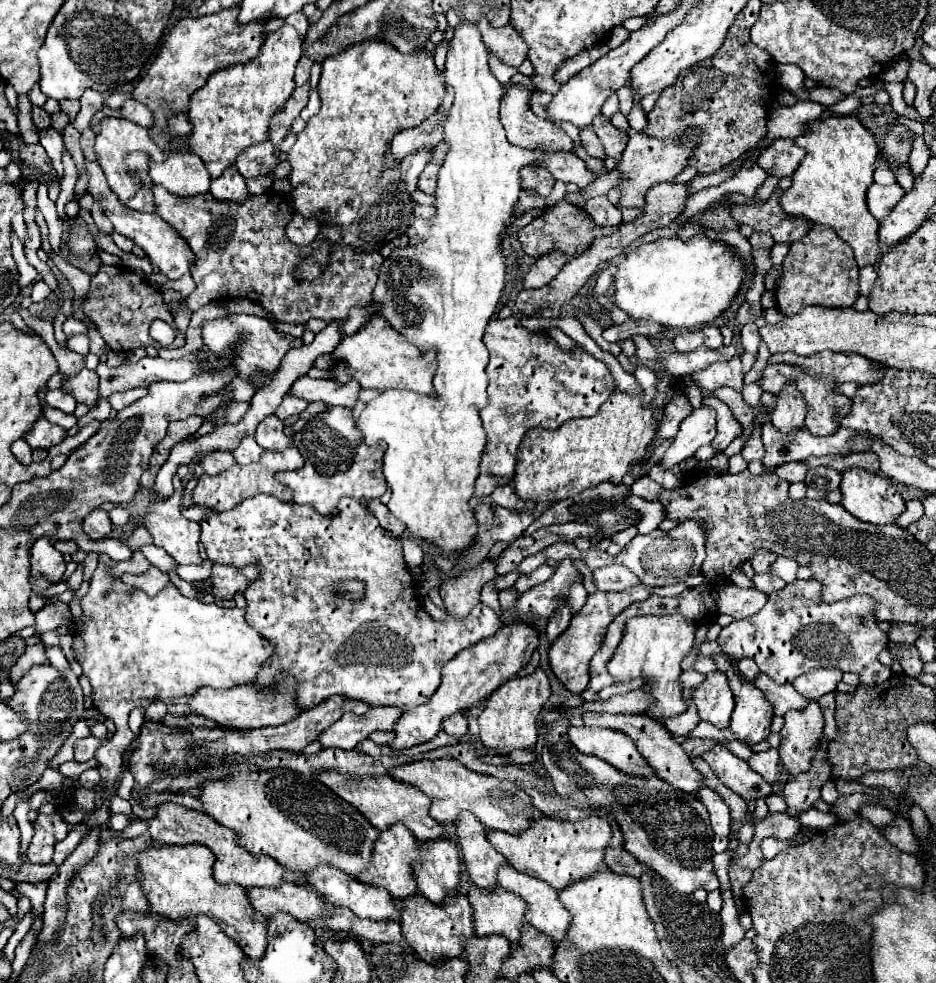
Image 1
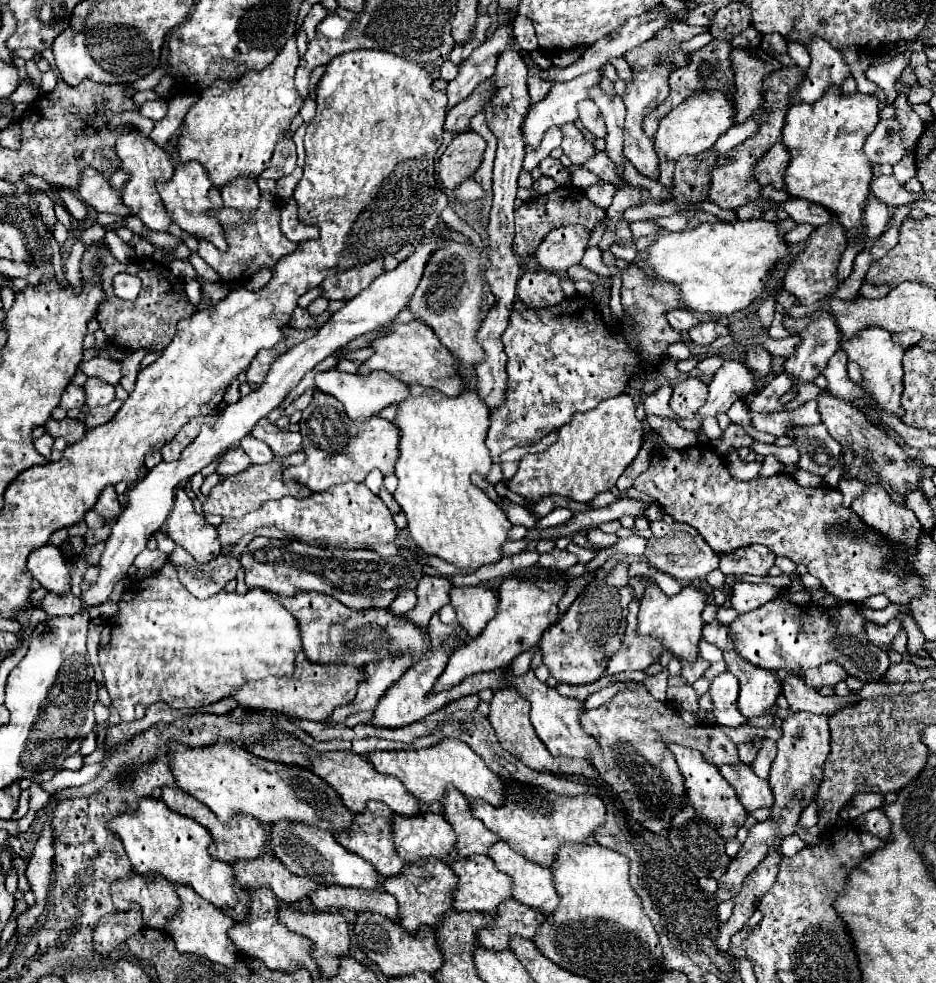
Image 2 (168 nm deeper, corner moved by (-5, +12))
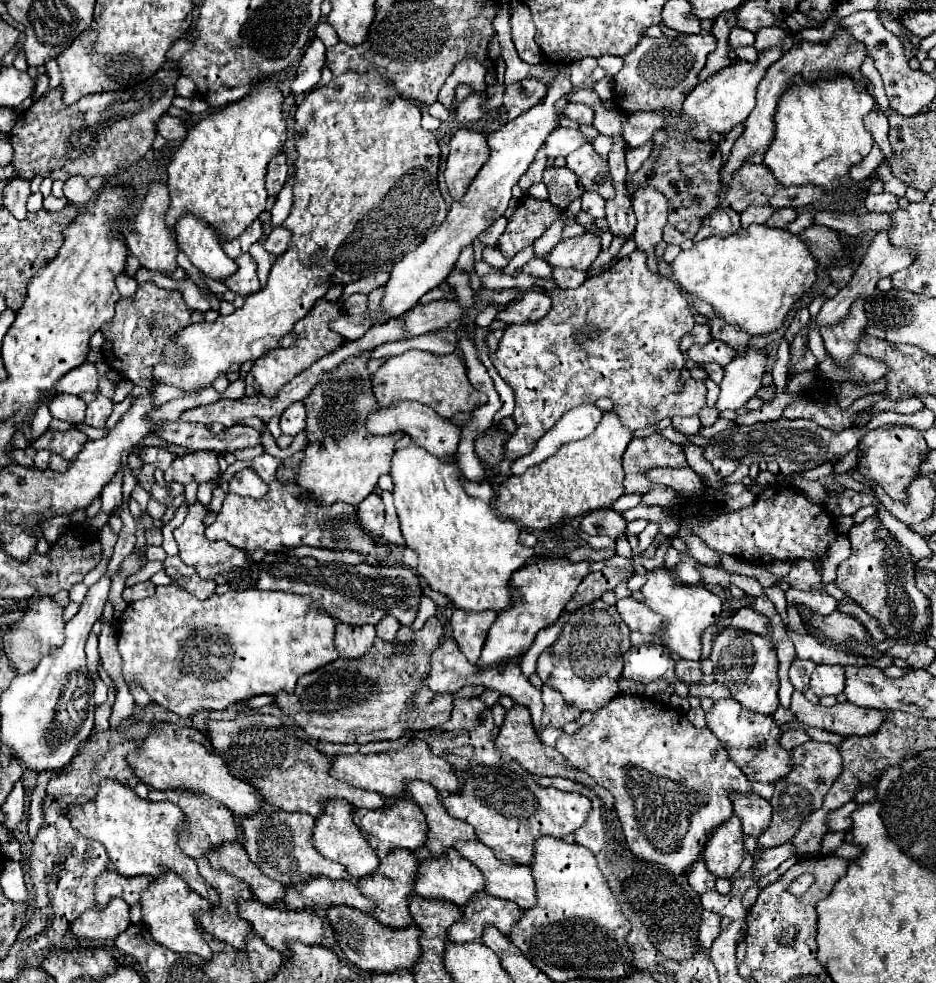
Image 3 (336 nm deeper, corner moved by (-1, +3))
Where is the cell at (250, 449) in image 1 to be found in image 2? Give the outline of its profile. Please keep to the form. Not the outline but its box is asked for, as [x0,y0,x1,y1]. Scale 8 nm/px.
[241,437,273,465]

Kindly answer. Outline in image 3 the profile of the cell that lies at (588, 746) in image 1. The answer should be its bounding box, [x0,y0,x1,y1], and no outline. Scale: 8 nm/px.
[557,692,751,874]

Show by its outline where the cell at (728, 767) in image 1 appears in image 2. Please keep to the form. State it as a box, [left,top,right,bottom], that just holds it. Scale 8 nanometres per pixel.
[721,763,773,813]

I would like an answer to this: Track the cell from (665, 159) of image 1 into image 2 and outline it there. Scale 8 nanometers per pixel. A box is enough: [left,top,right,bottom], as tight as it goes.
[653,89,735,159]

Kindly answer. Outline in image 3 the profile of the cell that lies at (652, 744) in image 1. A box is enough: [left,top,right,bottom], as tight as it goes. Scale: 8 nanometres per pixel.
[701,816,743,876]

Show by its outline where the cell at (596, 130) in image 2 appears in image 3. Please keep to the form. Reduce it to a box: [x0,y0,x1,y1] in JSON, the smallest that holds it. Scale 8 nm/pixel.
[565,102,595,126]

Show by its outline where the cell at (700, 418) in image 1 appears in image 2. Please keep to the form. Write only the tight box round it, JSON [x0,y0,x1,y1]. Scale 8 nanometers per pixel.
[699,361,755,421]

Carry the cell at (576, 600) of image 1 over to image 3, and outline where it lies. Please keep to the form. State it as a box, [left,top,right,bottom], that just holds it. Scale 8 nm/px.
[639,522,657,554]

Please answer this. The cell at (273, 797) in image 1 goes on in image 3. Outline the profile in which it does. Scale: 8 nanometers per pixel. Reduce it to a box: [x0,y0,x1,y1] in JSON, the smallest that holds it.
[129,724,265,816]

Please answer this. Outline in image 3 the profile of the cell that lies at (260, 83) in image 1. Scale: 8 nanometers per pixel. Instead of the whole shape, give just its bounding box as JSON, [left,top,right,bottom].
[167,78,287,240]

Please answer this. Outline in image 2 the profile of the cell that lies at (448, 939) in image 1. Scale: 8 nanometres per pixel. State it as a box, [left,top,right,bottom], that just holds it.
[381,859,457,933]

